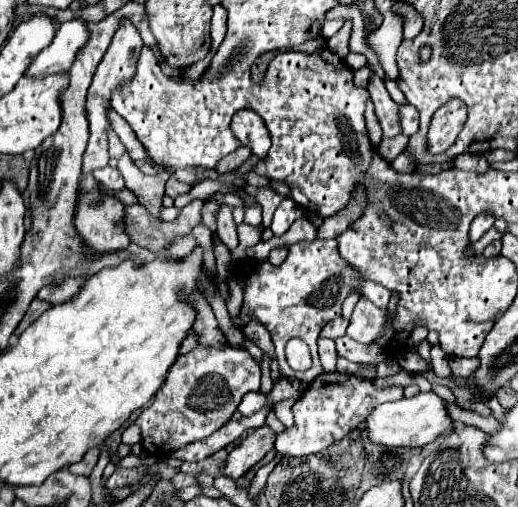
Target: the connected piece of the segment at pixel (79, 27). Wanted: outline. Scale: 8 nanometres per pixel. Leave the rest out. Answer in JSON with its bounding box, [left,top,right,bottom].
[26,20,88,78]

